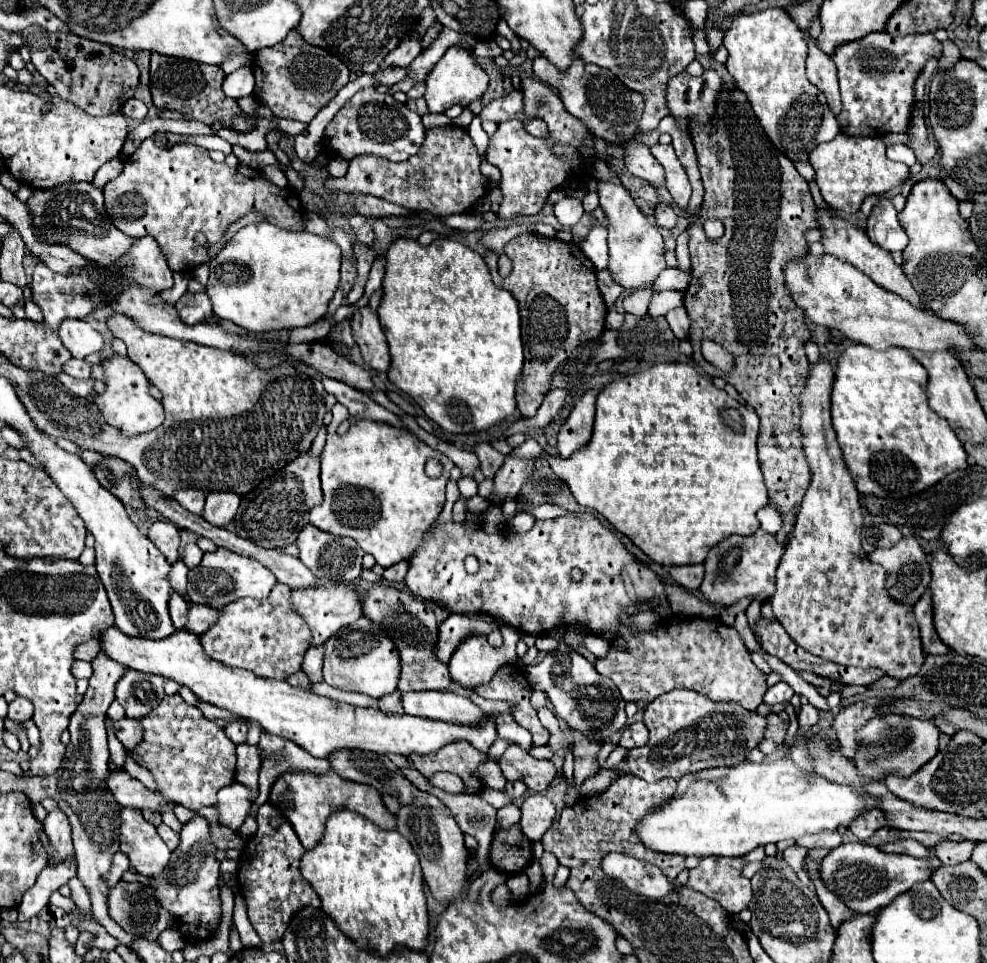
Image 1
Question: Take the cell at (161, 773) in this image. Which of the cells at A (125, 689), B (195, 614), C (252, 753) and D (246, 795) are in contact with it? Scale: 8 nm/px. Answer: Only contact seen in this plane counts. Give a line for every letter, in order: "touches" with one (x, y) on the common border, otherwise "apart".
A: touches (153, 708)
B: apart
C: touches (236, 763)
D: touches (219, 790)

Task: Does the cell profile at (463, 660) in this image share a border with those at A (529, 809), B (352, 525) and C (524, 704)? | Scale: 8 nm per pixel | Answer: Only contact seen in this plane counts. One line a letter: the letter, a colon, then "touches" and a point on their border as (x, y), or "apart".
A: apart
B: apart
C: touches (495, 672)

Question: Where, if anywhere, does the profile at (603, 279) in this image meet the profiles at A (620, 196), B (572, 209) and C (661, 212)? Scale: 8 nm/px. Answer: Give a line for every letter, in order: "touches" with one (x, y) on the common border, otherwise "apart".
A: touches (615, 282)
B: apart
C: apart

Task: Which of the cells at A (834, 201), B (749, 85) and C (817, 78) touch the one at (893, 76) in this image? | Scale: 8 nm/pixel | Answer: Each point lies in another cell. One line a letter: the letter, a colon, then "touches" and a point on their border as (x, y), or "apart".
A: touches (859, 135)
B: touches (838, 124)
C: touches (838, 85)

